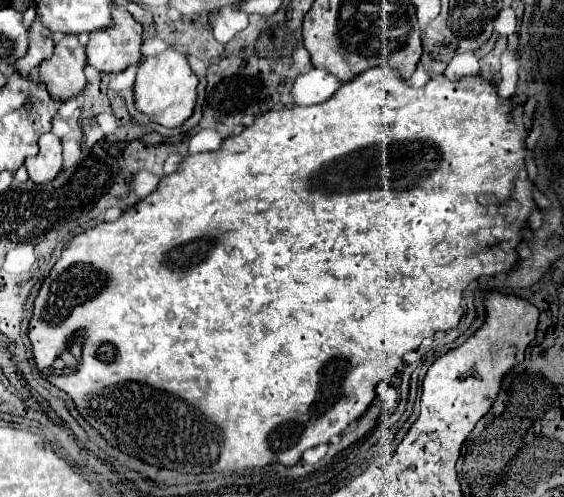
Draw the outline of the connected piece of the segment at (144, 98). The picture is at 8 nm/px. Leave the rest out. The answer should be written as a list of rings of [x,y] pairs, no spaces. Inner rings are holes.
[[[166,48],[156,56],[148,56],[140,64],[134,84],[136,108],[144,112],[150,120],[168,128],[176,128],[192,116],[196,104],[196,88],[198,88],[198,78],[192,72],[186,54],[178,52],[176,48]]]

